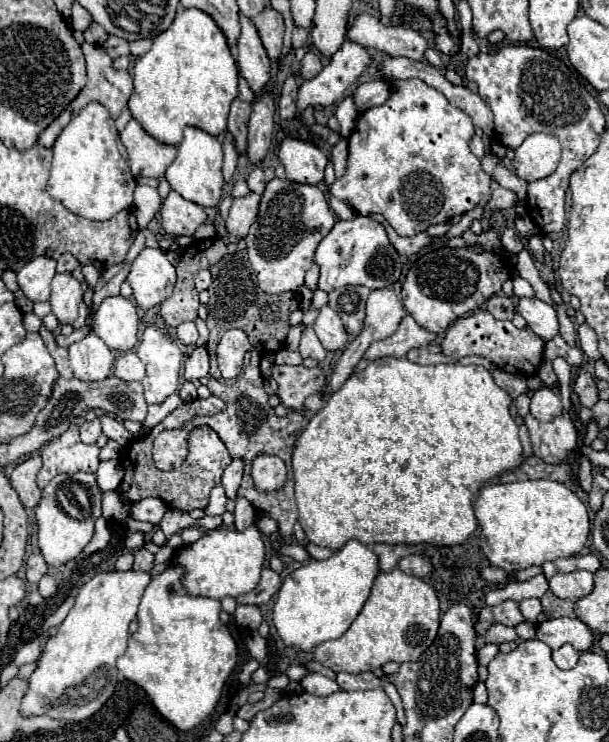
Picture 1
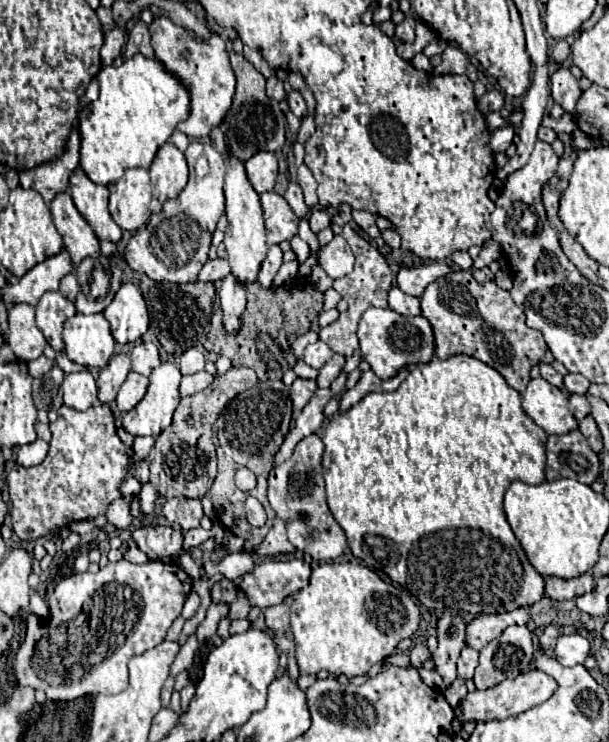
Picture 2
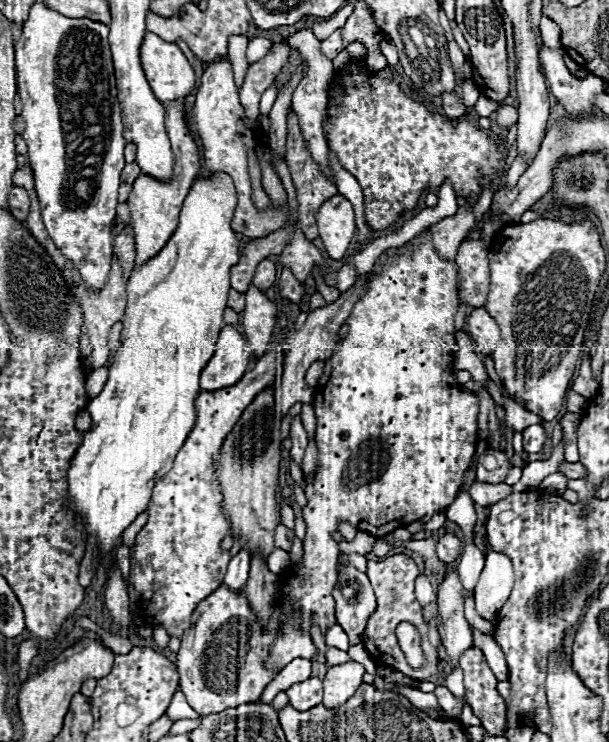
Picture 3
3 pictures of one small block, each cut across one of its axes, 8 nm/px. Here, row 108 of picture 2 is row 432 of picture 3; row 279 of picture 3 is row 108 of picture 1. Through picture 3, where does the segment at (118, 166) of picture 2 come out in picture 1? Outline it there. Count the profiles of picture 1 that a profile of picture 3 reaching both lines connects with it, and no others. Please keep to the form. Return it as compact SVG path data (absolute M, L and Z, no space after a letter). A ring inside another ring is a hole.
M182 8L176 14L170 28L158 34L158 38L154 38L152 48L138 58L134 66L134 92L128 100L128 108L150 136L158 138L158 142L178 146L182 140L182 130L186 126L196 126L212 136L220 136L226 130L230 104L236 96L238 96L238 66L228 46L226 34L206 12L198 8Z

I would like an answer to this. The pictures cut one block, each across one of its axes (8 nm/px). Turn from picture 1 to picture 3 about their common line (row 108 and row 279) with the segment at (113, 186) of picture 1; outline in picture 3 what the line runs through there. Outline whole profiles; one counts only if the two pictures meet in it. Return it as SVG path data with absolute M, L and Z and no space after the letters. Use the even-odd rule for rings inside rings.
M36 2L24 22L22 36L16 42L16 80L24 104L20 114L26 124L22 138L28 144L26 156L32 166L44 226L54 244L68 260L72 260L74 268L78 268L86 288L98 292L106 284L114 256L112 222L116 218L118 184L124 168L126 146L126 138L122 136L124 124L120 104L116 98L112 54L108 46L108 26L90 18L66 18L48 10L42 2Z

